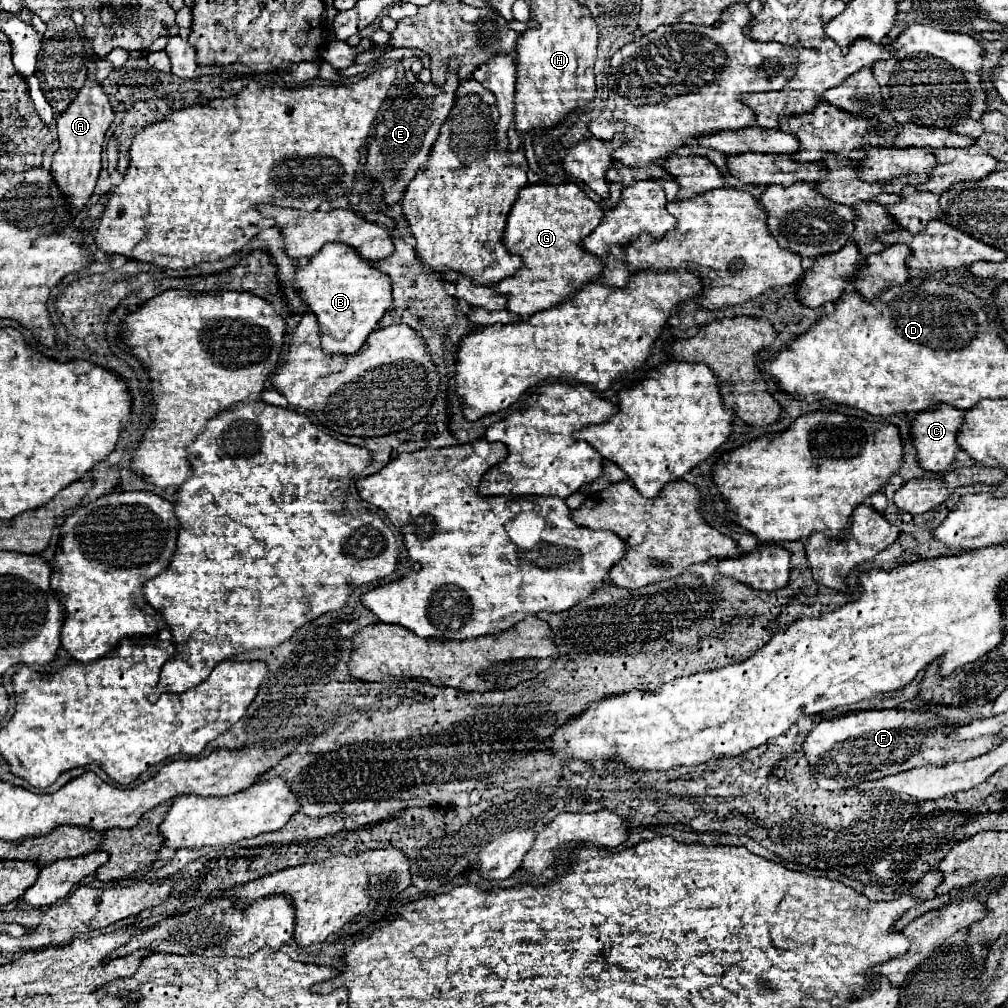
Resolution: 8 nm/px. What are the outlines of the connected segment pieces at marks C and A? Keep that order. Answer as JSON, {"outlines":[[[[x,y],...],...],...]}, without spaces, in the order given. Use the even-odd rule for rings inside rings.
{"outlines":[[[[937,405],[929,411],[923,411],[913,421],[913,435],[915,435],[915,447],[919,455],[919,463],[923,469],[933,473],[943,473],[947,467],[955,461],[955,455],[961,451],[957,443],[957,433],[961,431],[961,425],[965,421],[965,411],[949,405]]],[[[85,79],[83,87],[79,89],[79,93],[71,101],[71,105],[57,117],[59,149],[53,155],[51,173],[57,181],[57,185],[61,187],[61,191],[65,191],[65,195],[69,195],[69,205],[73,207],[73,213],[77,213],[81,207],[87,205],[87,201],[95,189],[97,175],[101,171],[103,139],[105,139],[105,131],[109,129],[111,123],[113,123],[113,109],[111,109],[109,97],[107,97],[103,85],[99,81],[91,81],[91,79]]]]}

